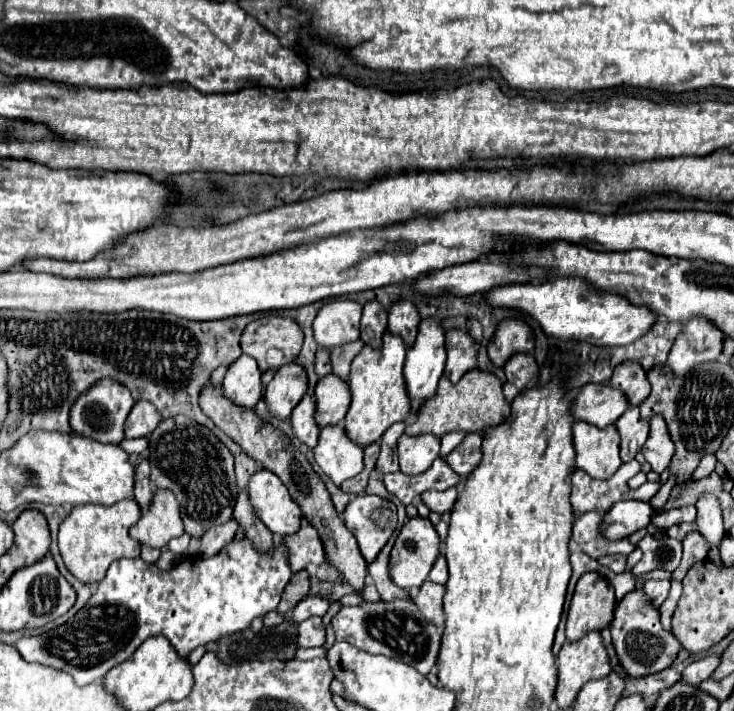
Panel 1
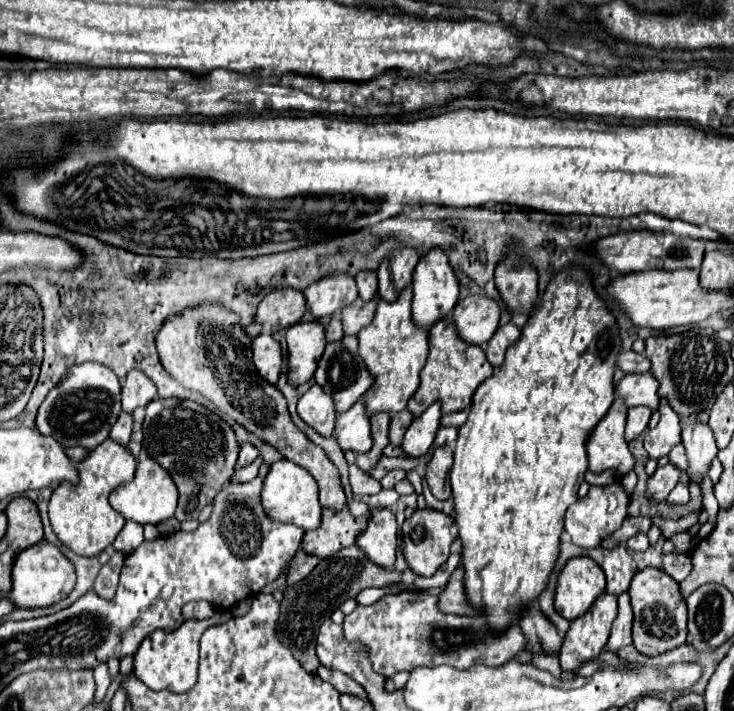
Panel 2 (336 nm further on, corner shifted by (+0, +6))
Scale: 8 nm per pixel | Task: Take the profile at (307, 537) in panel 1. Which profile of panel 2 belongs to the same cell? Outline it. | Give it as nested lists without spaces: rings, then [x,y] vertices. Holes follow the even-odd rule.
[[[345,506],[341,512],[323,508],[323,522],[317,530],[309,530],[303,536],[301,548],[317,558],[329,558],[341,548],[353,546],[355,538],[367,528],[369,512],[353,516]]]

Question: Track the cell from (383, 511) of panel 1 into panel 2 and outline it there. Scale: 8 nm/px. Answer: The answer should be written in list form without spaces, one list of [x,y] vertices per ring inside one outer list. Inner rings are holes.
[[[371,510],[367,530],[357,536],[357,544],[381,568],[391,570],[397,550],[397,522],[389,510]]]

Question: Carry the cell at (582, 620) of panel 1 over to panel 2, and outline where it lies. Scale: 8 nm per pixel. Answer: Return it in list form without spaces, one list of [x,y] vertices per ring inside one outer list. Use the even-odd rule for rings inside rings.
[[[587,556],[571,558],[557,578],[555,610],[567,620],[575,620],[587,612],[587,608],[591,608],[591,604],[603,592],[605,580],[595,560]]]

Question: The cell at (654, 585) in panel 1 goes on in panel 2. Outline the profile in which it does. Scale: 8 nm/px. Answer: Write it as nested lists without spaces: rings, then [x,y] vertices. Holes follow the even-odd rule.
[[[665,554],[663,556],[663,570],[675,580],[675,582],[681,582],[689,576],[693,568],[693,562],[691,562],[691,556],[689,554]]]

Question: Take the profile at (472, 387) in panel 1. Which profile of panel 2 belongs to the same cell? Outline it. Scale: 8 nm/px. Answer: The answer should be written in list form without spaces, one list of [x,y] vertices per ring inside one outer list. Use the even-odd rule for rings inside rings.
[[[445,316],[429,330],[429,358],[425,368],[421,370],[421,384],[417,392],[411,396],[407,408],[413,412],[413,416],[419,416],[435,400],[439,400],[443,414],[465,410],[471,406],[471,398],[477,386],[491,374],[493,374],[493,366],[487,362],[483,348],[465,342],[457,334],[451,316]]]

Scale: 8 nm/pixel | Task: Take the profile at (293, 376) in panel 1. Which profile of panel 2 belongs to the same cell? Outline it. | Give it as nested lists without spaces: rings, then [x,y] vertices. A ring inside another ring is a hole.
[[[299,322],[287,332],[289,346],[289,384],[301,386],[311,380],[325,350],[325,328],[319,322]]]

